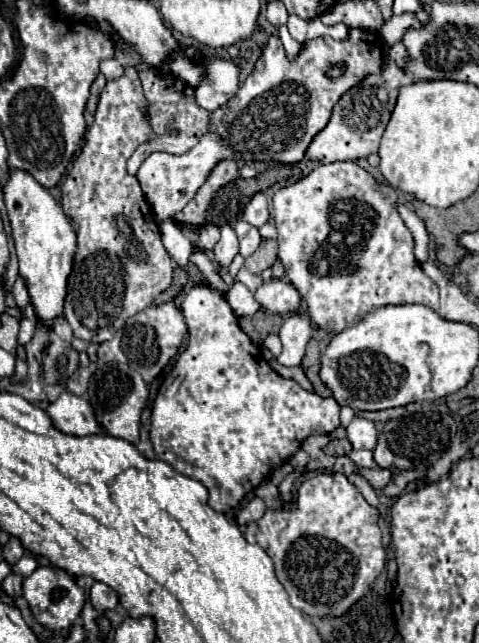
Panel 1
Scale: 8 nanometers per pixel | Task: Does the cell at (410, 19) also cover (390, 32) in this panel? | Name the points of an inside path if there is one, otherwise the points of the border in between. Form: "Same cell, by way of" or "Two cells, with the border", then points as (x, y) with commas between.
Same cell, by way of (400, 22)

